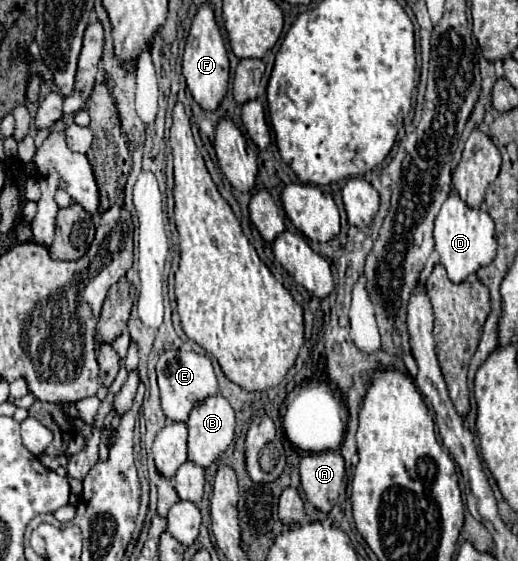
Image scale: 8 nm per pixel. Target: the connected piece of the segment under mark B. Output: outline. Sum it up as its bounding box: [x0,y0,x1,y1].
[187,395,235,467]

